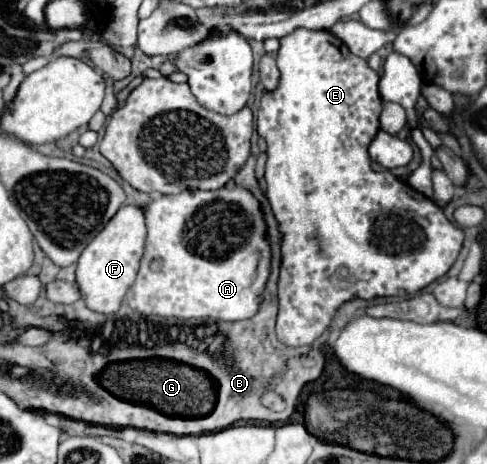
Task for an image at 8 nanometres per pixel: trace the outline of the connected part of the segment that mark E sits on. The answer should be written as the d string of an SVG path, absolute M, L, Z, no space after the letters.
M299 29L293 31L291 35L281 39L281 47L277 51L277 67L281 71L281 81L279 87L271 93L265 93L261 103L259 103L259 113L257 113L257 133L267 141L267 165L265 165L265 197L269 199L269 205L273 209L275 221L279 223L279 231L283 235L281 239L281 269L279 269L279 283L277 283L277 297L279 297L279 315L277 315L277 339L283 345L289 347L301 347L301 345L311 345L315 339L319 339L331 325L337 309L351 301L351 299L377 299L377 297L403 297L403 295L413 295L445 275L449 267L455 263L459 249L463 245L463 231L449 223L443 209L431 201L425 199L419 191L415 191L411 185L399 181L390 170L373 171L371 161L367 155L367 145L379 131L379 113L383 109L383 99L379 95L377 83L379 83L379 73L369 69L365 59L359 59L353 55L341 39L331 35L329 31L309 31L309 29Z

